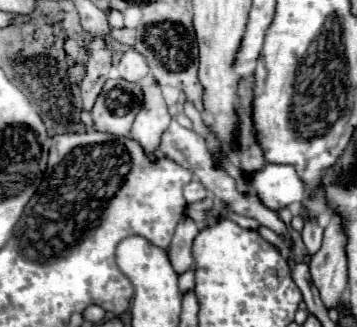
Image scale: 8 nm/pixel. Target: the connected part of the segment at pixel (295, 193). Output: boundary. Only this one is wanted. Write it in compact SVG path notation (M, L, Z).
M266 164L250 176L250 184L270 210L302 202L306 192L306 184L298 178L294 166L286 164Z

